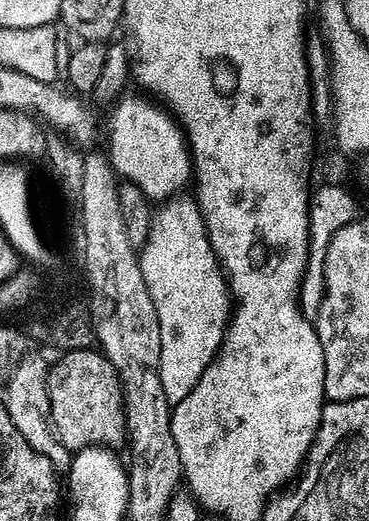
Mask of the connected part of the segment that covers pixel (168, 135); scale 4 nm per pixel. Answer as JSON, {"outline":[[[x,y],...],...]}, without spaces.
{"outline":[[[122,95],[111,108],[107,151],[109,165],[118,177],[134,185],[150,201],[164,202],[170,196],[178,195],[185,183],[190,183],[192,157],[188,141],[180,124],[164,107],[144,95],[127,95]]]}

